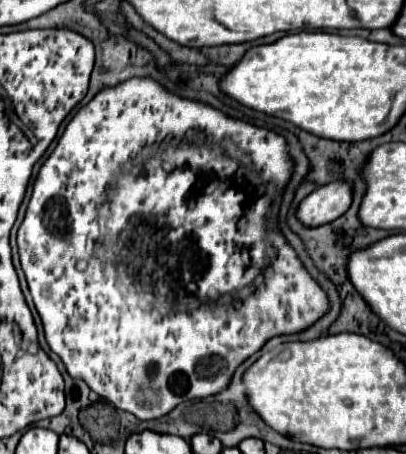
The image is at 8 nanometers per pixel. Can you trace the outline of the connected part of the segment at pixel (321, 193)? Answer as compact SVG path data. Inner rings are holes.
M334 180L316 188L298 208L298 218L306 226L322 226L340 218L352 204L354 186L346 180Z

